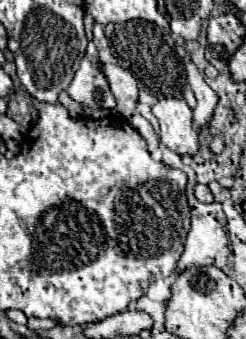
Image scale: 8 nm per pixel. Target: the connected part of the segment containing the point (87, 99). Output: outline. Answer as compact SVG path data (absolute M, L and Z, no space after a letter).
M83 58L73 82L67 88L69 96L81 106L115 108L115 96L109 90L107 78L101 72L99 58Z

